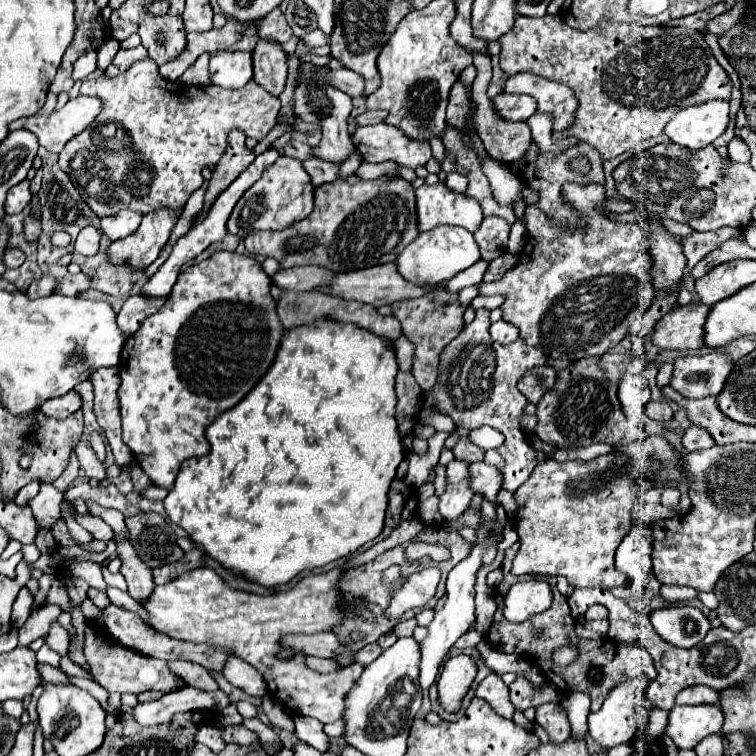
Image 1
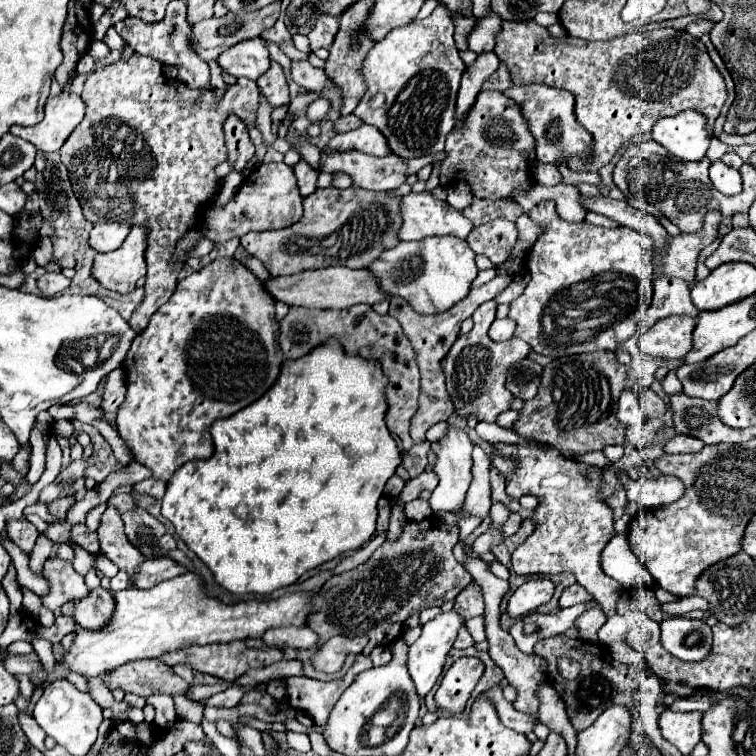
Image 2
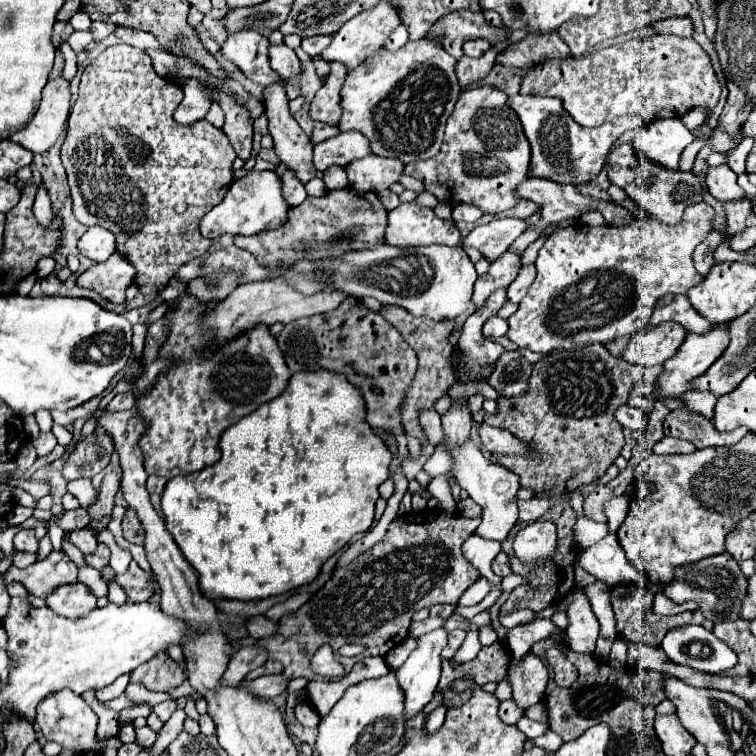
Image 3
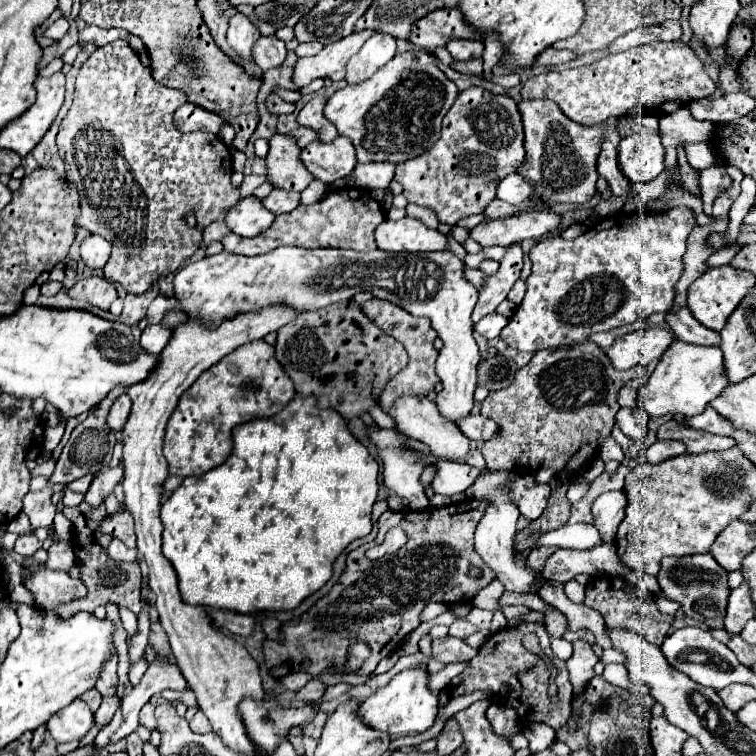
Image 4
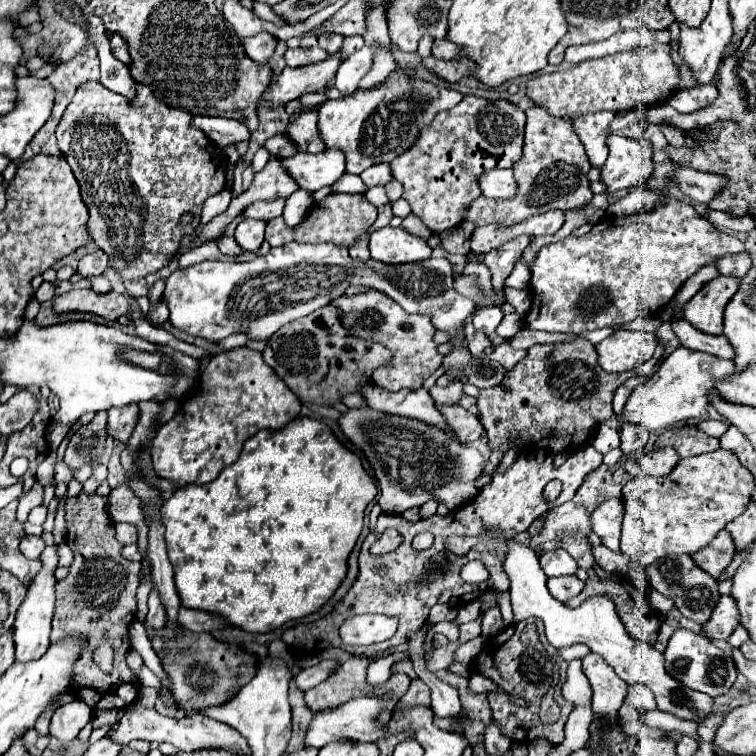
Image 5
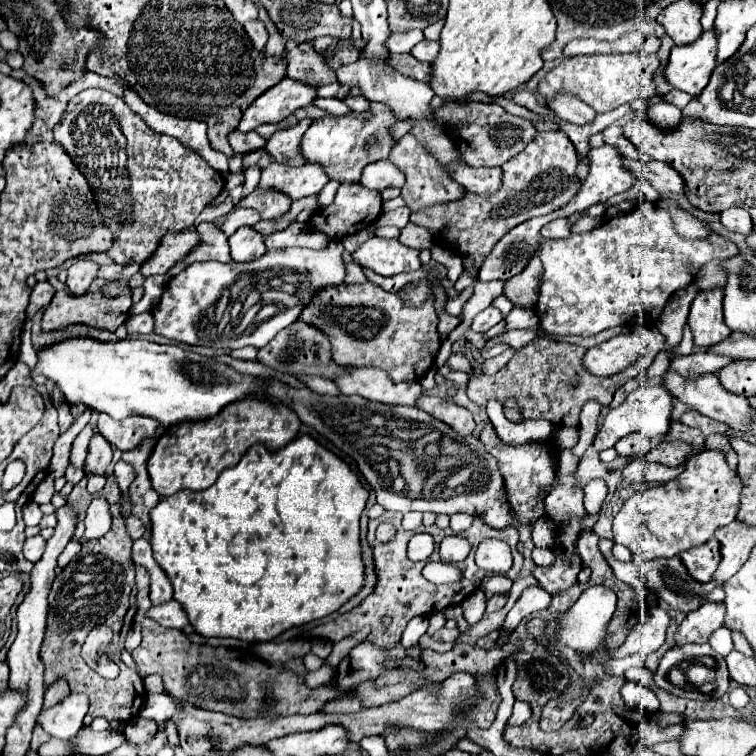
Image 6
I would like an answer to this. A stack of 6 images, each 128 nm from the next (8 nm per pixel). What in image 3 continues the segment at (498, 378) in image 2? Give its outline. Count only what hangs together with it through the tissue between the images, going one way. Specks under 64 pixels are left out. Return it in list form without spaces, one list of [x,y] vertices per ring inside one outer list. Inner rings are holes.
[[[498,288],[490,294],[490,298],[464,322],[462,328],[462,336],[458,346],[462,348],[462,356],[464,362],[470,368],[470,380],[482,380],[484,376],[488,376],[492,372],[492,368],[488,368],[486,364],[494,364],[500,354],[504,352],[502,346],[496,346],[492,342],[488,342],[482,336],[482,324],[494,316],[502,304],[506,302],[506,288]]]

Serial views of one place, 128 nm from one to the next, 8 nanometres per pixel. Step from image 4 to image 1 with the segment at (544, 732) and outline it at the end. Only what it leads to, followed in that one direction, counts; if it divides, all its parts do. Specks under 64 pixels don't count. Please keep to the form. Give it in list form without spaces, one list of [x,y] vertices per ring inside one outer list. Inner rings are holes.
[[[490,674],[482,680],[482,684],[478,686],[476,690],[476,696],[486,700],[498,714],[502,714],[504,718],[510,718],[514,716],[514,706],[508,698],[508,686],[502,682],[502,678],[498,674]]]

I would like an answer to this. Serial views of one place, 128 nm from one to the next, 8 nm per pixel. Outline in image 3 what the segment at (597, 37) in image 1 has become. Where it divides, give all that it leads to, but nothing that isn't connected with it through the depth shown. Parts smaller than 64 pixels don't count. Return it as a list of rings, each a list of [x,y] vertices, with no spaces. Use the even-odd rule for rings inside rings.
[[[460,10],[436,20],[436,24],[428,30],[428,38],[442,40],[442,48],[458,60],[464,56],[462,44],[466,40],[486,38],[490,44],[496,44],[506,38],[506,30],[488,26],[482,12]],[[656,34],[642,40],[630,40],[618,46],[604,48],[592,56],[584,58],[566,58],[566,60],[552,60],[548,64],[540,64],[522,80],[520,94],[536,94],[536,96],[558,96],[568,110],[568,114],[580,124],[580,126],[600,126],[608,120],[614,120],[616,116],[640,116],[644,124],[658,120],[658,118],[680,118],[694,106],[708,106],[710,112],[714,110],[718,96],[720,96],[720,84],[714,74],[712,62],[708,54],[702,50],[700,44],[696,44],[692,38],[680,38],[672,34]]]

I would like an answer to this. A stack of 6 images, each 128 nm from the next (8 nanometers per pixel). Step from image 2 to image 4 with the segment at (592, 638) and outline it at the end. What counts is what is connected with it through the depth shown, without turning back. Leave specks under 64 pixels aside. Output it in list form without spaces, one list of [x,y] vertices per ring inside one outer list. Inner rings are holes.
[[[568,580],[566,584],[564,584],[564,592],[566,592],[566,596],[572,600],[572,602],[582,602],[584,600],[584,586],[582,584],[578,584],[576,580]],[[584,640],[574,642],[574,654],[568,660],[568,678],[572,684],[572,696],[578,698],[586,690],[588,682],[594,678],[594,664],[598,662],[598,656],[594,654],[592,646]]]

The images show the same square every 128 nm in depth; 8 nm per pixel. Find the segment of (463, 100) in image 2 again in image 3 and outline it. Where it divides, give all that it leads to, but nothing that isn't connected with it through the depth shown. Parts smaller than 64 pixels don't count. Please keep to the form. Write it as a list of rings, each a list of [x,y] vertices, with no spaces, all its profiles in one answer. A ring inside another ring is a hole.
[[[504,42],[492,46],[482,58],[462,56],[460,60],[456,60],[456,76],[458,76],[460,84],[466,86],[466,84],[472,84],[472,82],[482,80],[482,78],[490,72],[490,68],[494,66],[494,58],[496,58],[496,54],[498,54],[502,48],[506,48]]]

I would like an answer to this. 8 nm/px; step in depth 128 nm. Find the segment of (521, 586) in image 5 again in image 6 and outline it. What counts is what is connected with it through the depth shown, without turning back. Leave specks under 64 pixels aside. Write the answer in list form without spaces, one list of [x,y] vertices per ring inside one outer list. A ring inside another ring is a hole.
[[[532,586],[532,588],[524,590],[524,594],[514,604],[514,608],[508,612],[506,622],[504,622],[504,630],[514,632],[524,616],[528,616],[532,612],[538,612],[548,604],[550,604],[550,594],[544,592],[540,586]],[[604,586],[586,588],[564,614],[558,640],[576,650],[602,648],[608,620],[616,608],[616,594]],[[629,668],[624,672],[624,676],[628,680],[634,682],[642,682],[642,686],[652,686],[654,688],[654,680],[652,680],[652,672],[646,668]]]

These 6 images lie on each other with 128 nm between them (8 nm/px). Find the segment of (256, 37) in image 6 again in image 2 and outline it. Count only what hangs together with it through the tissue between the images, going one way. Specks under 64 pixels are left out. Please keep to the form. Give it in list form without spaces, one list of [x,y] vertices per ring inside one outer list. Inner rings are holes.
[[[292,60],[290,62],[290,76],[292,76],[292,80],[298,86],[302,86],[306,90],[320,90],[324,84],[330,82],[324,76],[324,70],[322,68],[314,68],[306,60]]]

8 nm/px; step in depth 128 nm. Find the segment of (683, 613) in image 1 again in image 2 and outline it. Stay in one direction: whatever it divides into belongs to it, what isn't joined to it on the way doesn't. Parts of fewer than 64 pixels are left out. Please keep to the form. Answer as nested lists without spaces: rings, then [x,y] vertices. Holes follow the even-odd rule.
[[[682,616],[666,618],[662,624],[662,646],[684,662],[702,662],[712,650],[712,630],[702,620]]]

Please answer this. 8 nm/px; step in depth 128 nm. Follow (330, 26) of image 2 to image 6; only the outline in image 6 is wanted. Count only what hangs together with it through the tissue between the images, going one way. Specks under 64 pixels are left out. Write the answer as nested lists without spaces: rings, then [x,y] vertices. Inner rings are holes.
[[[298,44],[294,50],[286,52],[286,58],[288,58],[286,76],[292,80],[298,80],[314,88],[336,82],[334,70],[326,64],[324,56],[320,56],[310,44]]]

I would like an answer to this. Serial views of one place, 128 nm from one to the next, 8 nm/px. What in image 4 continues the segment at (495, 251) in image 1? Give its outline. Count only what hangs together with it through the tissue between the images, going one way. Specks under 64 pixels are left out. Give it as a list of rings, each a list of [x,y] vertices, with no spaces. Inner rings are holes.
[[[554,210],[526,212],[502,220],[484,220],[478,224],[470,236],[480,246],[508,246],[512,242],[522,242],[526,238],[538,238],[556,230],[562,222],[562,214]]]

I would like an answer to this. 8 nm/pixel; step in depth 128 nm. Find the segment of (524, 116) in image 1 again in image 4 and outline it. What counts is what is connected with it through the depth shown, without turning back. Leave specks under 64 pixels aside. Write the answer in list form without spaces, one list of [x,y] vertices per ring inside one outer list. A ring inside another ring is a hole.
[[[484,88],[460,92],[442,122],[442,136],[432,148],[396,164],[394,178],[404,186],[408,202],[436,212],[438,220],[454,226],[460,218],[480,214],[496,198],[496,180],[516,172],[524,160],[524,130],[518,104]]]

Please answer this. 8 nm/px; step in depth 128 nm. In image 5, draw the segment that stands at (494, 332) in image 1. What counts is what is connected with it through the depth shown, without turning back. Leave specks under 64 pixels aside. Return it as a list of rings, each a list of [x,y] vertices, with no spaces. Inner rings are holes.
[[[492,306],[492,308],[480,308],[474,312],[472,316],[472,324],[476,330],[484,332],[484,334],[492,334],[496,330],[496,326],[500,324],[502,320],[502,308],[498,306]]]

